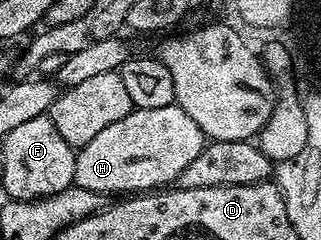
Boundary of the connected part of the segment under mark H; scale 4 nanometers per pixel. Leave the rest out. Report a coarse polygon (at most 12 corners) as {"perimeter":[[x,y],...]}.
{"perimeter":[[176,103],[134,109],[76,150],[73,185],[172,186],[206,144]]}

